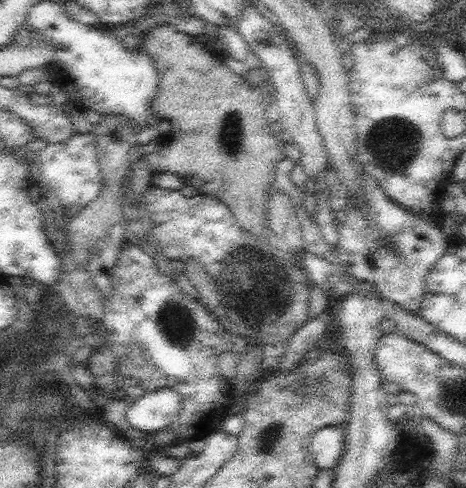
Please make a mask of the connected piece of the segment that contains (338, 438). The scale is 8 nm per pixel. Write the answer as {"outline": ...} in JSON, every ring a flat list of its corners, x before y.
{"outline":[[346,422,327,426,318,431,312,439,312,452,319,470,336,468,344,454]]}

